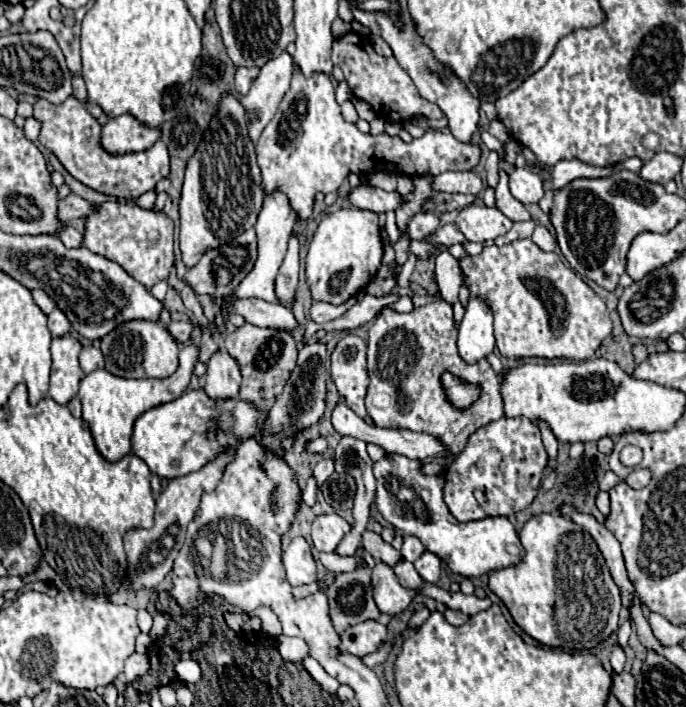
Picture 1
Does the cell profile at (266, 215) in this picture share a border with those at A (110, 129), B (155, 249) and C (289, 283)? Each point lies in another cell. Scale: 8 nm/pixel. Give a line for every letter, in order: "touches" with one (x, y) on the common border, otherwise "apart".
A: apart
B: apart
C: touches (279, 268)

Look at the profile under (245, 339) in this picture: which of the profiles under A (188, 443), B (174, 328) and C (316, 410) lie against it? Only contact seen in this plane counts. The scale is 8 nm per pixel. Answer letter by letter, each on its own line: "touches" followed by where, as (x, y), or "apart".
A: touches (245, 399)
B: apart
C: touches (290, 375)

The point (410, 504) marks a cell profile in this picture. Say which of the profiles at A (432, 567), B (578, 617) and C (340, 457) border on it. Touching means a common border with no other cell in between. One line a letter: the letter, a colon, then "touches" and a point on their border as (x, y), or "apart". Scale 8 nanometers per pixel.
A: touches (437, 556)
B: touches (518, 561)
C: touches (375, 481)

